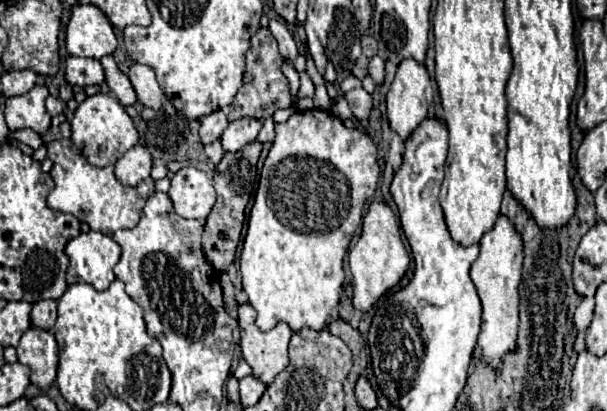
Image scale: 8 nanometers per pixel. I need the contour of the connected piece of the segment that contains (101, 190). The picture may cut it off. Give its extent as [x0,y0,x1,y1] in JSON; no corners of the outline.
[48,139,154,235]

